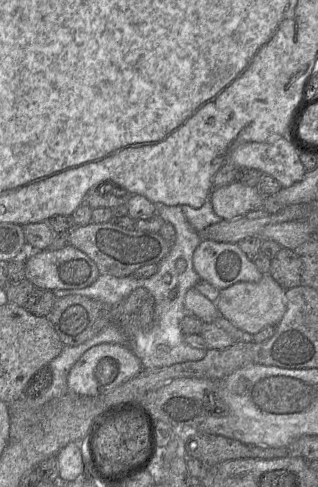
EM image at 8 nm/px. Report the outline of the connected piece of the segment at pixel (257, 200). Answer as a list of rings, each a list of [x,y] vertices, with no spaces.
[[[240,181],[213,188],[210,194],[215,213],[223,220],[233,220],[250,211],[263,208],[264,195],[256,187]]]

